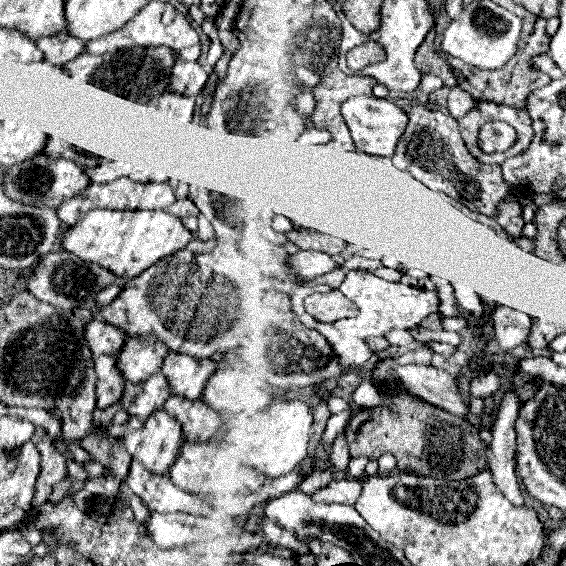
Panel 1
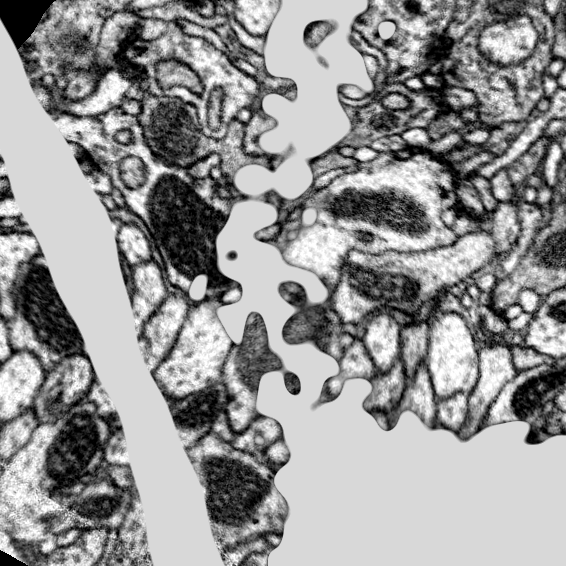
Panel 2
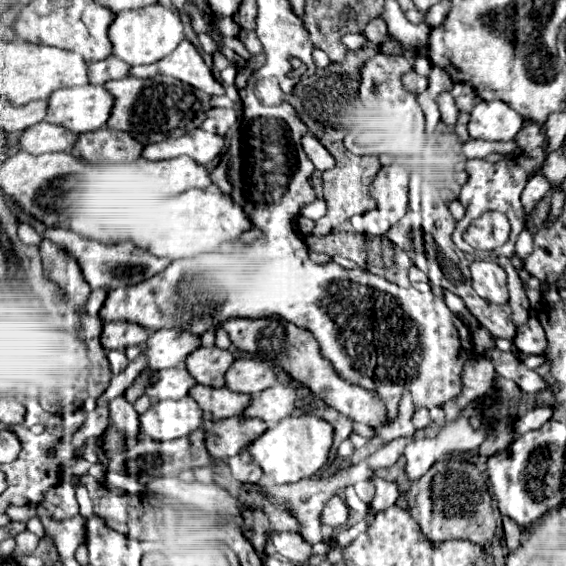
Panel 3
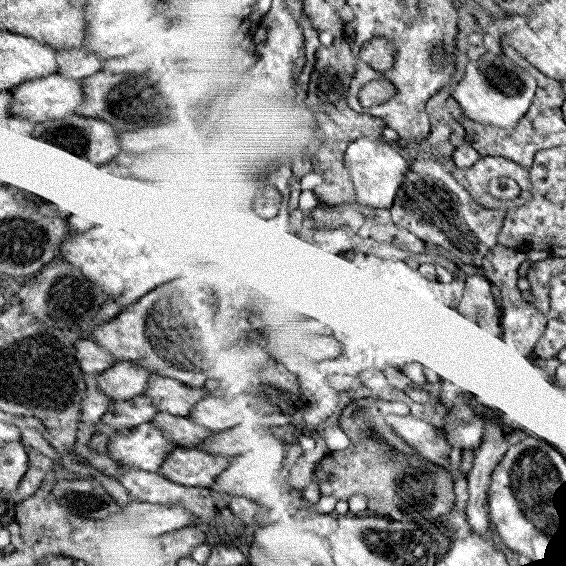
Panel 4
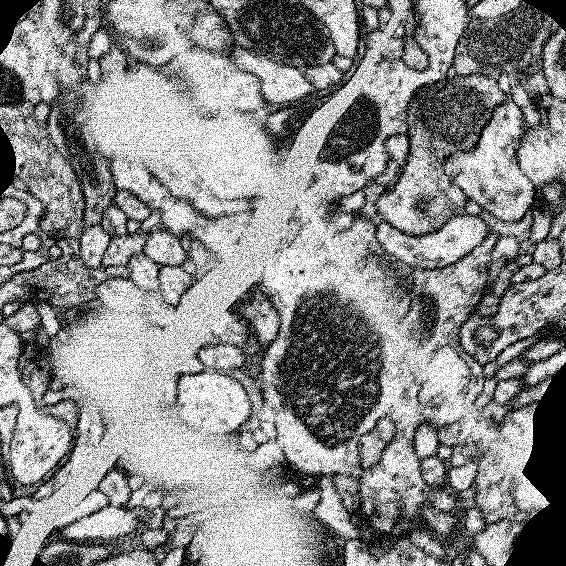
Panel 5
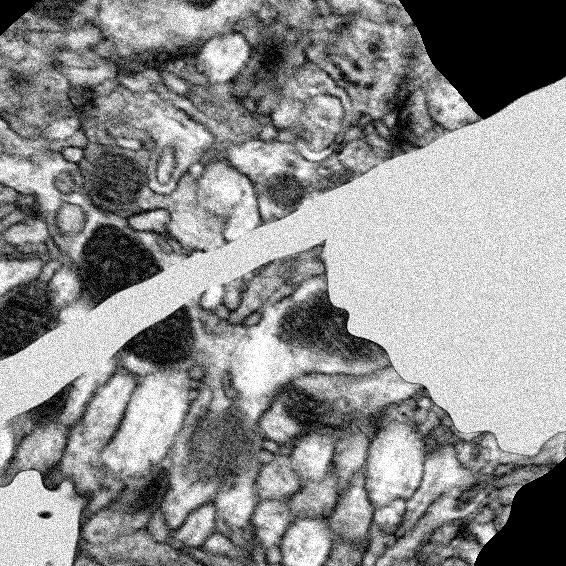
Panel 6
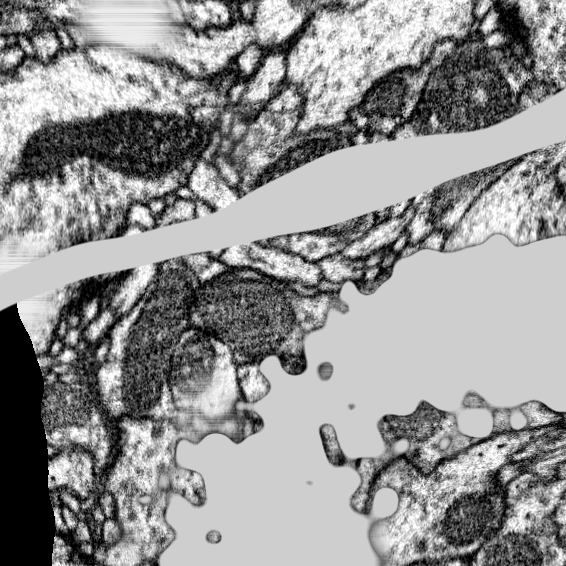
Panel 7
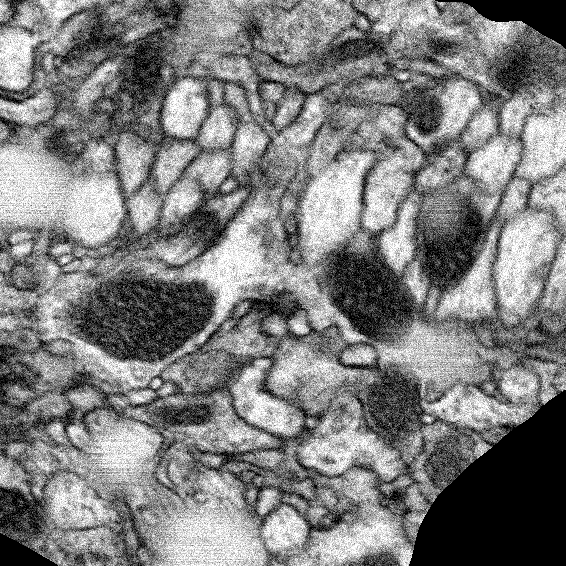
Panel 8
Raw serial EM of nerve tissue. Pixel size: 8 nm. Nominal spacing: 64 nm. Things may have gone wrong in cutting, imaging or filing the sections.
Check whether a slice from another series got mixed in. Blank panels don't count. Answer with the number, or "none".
7

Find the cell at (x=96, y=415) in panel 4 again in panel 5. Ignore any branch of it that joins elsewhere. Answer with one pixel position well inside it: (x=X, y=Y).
(x=114, y=221)

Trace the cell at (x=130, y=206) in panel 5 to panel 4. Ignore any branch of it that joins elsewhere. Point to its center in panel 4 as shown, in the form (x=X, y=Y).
(x=94, y=360)

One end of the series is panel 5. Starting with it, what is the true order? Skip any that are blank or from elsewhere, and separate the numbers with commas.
5, 8, 3, 6, 2, 1, 4

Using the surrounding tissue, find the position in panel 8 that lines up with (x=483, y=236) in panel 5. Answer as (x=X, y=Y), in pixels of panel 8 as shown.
(x=282, y=438)

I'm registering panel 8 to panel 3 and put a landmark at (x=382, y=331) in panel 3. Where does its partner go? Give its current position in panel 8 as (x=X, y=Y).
(x=136, y=324)

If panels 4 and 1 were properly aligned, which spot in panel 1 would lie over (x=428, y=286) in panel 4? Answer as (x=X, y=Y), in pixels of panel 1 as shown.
(x=412, y=295)

